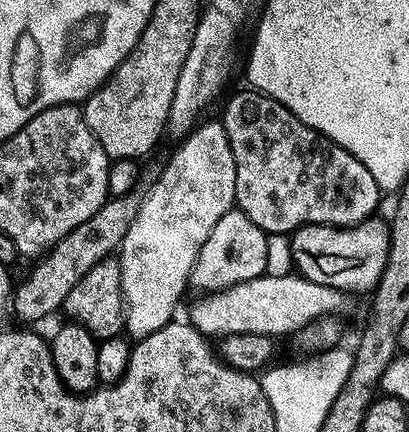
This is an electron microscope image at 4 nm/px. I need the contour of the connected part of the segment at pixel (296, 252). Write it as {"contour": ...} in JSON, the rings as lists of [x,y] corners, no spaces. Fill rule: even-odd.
{"contour":[[[380,218],[364,220],[352,228],[335,228],[329,224],[307,224],[305,228],[297,228],[291,233],[292,260],[296,263],[295,271],[310,282],[320,283],[322,286],[339,288],[345,294],[351,292],[371,293],[376,283],[382,278],[384,267],[388,261],[390,250],[390,228]]]}

